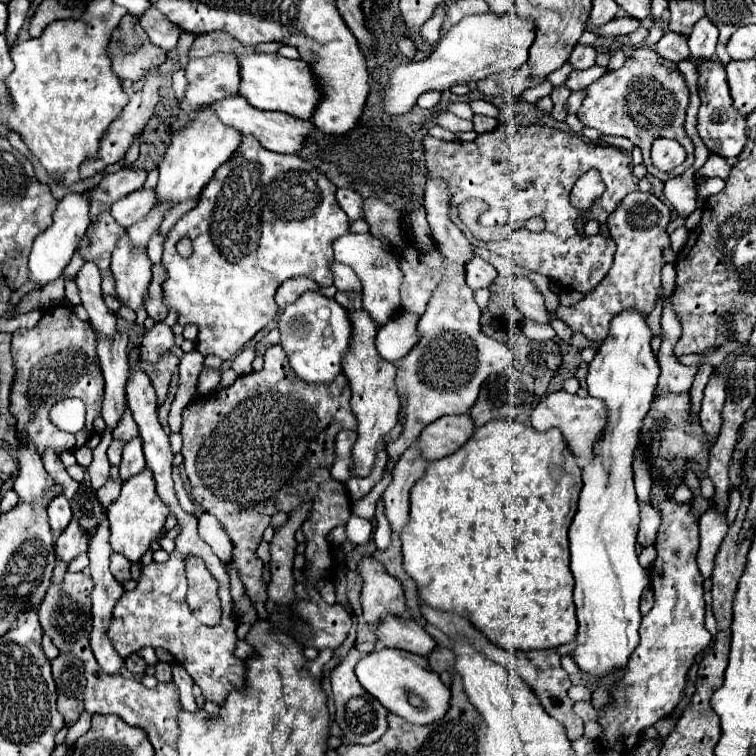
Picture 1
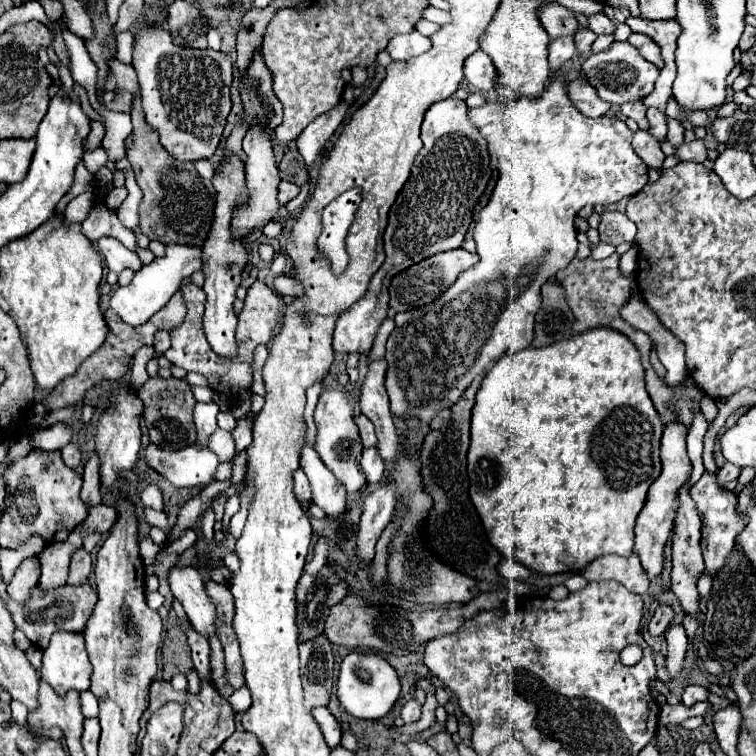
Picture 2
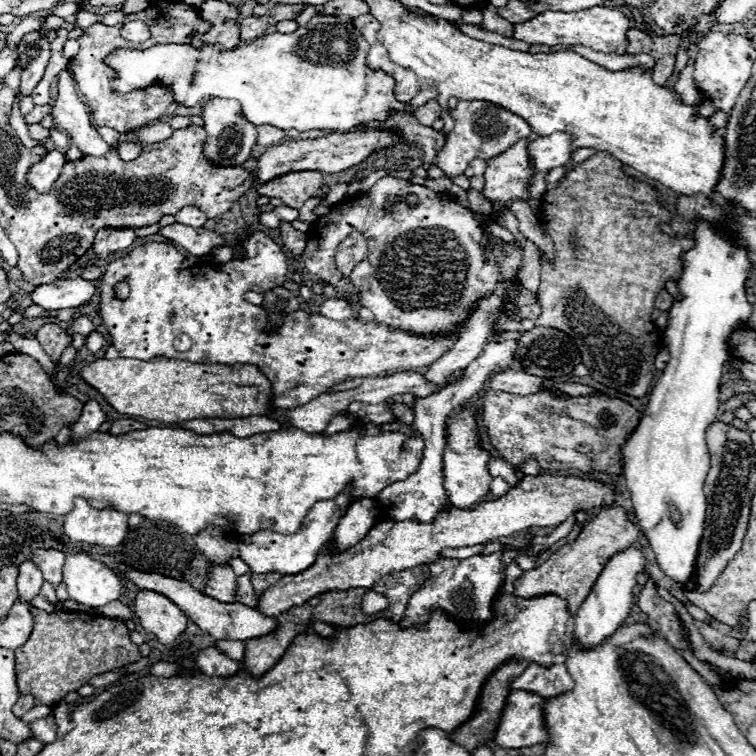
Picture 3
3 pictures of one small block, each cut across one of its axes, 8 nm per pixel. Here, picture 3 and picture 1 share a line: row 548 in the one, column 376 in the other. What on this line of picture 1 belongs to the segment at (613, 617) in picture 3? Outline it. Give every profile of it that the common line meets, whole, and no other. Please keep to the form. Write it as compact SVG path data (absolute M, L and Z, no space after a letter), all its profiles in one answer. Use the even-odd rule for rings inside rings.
M386 616L374 630L376 638L386 648L398 648L426 656L436 646L434 638L414 620L404 620L400 616Z

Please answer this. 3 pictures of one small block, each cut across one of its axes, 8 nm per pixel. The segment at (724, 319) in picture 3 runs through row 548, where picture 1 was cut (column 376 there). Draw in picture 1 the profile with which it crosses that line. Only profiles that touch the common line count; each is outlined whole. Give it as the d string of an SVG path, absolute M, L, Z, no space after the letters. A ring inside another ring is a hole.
M382 648L378 652L366 654L358 666L356 676L358 682L374 696L382 706L386 706L392 714L402 716L404 720L420 726L428 726L440 720L450 708L450 688L440 680L440 676L420 662L414 660L410 652ZM412 658L412 660L410 660Z

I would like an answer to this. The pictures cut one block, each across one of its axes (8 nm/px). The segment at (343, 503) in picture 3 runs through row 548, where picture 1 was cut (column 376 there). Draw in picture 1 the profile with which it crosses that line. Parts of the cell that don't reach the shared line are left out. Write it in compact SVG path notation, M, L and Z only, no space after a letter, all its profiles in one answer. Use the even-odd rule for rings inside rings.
M348 234L334 242L334 256L336 262L350 266L362 282L362 300L364 310L382 326L386 324L392 314L400 308L400 284L402 284L402 270L398 266L396 250L382 240L376 240L372 234Z

